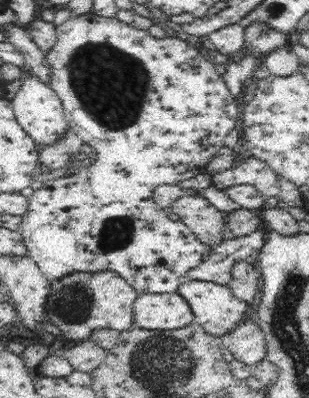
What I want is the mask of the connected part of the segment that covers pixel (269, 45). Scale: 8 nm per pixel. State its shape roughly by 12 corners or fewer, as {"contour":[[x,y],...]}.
{"contour":[[262,22],[244,31],[261,57],[289,45],[289,35]]}

